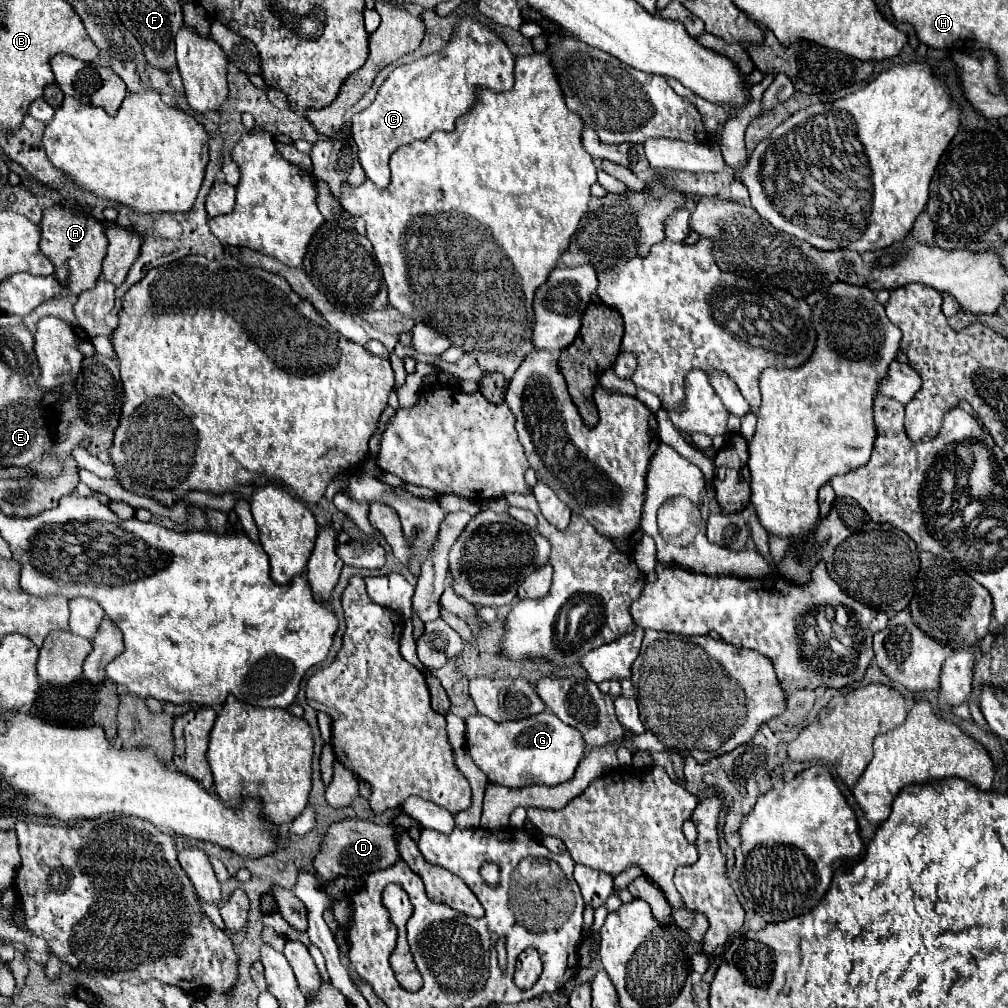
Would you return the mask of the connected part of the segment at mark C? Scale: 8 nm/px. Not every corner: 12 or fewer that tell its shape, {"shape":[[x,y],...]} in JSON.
{"shape":[[464,14],[352,118],[366,176],[514,86],[506,42]]}

